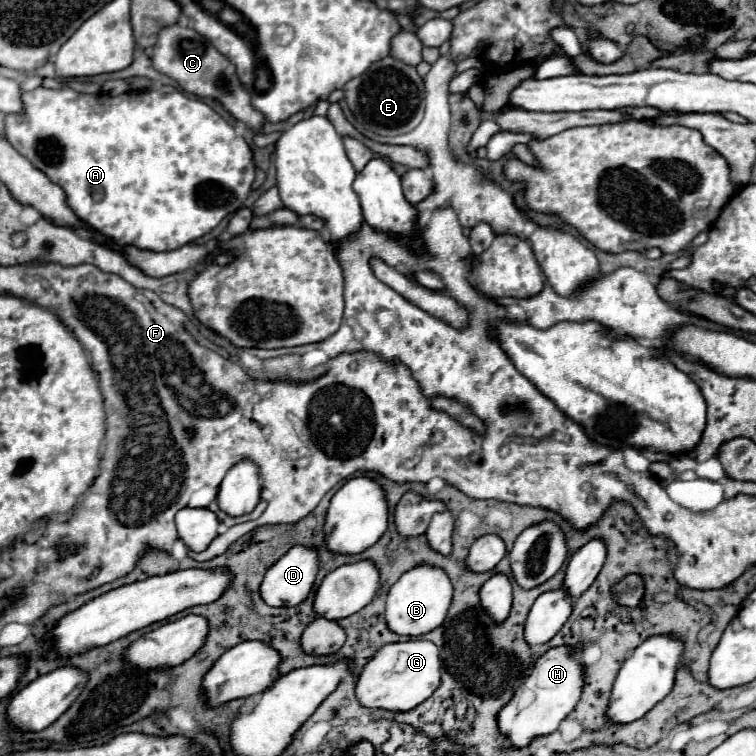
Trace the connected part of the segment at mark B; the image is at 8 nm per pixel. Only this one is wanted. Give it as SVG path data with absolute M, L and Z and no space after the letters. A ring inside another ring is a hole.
M426 563L416 565L410 571L406 571L388 591L386 623L390 631L398 635L406 635L406 637L426 635L436 627L440 627L442 621L446 619L448 607L452 603L452 595L454 595L454 587L444 569Z

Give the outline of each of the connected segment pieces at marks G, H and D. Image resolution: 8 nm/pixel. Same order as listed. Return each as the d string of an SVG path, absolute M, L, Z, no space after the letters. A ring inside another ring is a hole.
M416 639L384 645L364 667L356 683L356 697L364 707L382 707L388 711L410 711L426 701L440 685L442 659L432 641Z
M560 645L548 649L536 663L528 679L518 687L510 703L498 713L498 727L504 735L512 739L514 747L526 747L536 735L548 735L558 729L562 719L574 711L582 695L582 685L586 677L584 647Z
M296 545L292 547L288 553L284 553L264 575L260 593L262 599L272 605L272 607L292 607L302 603L316 581L316 573L318 573L318 563L320 563L320 555L318 555L318 547L306 547L306 545Z

